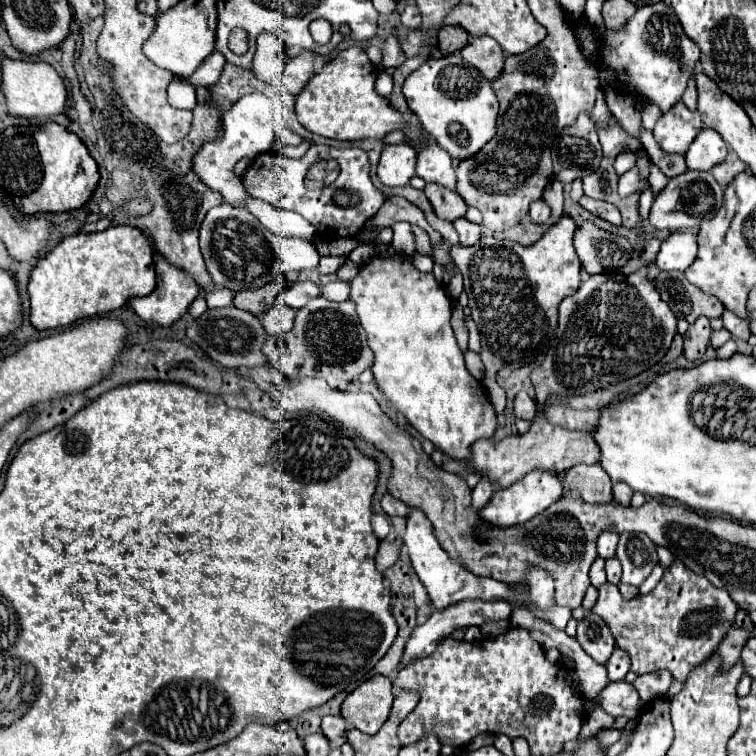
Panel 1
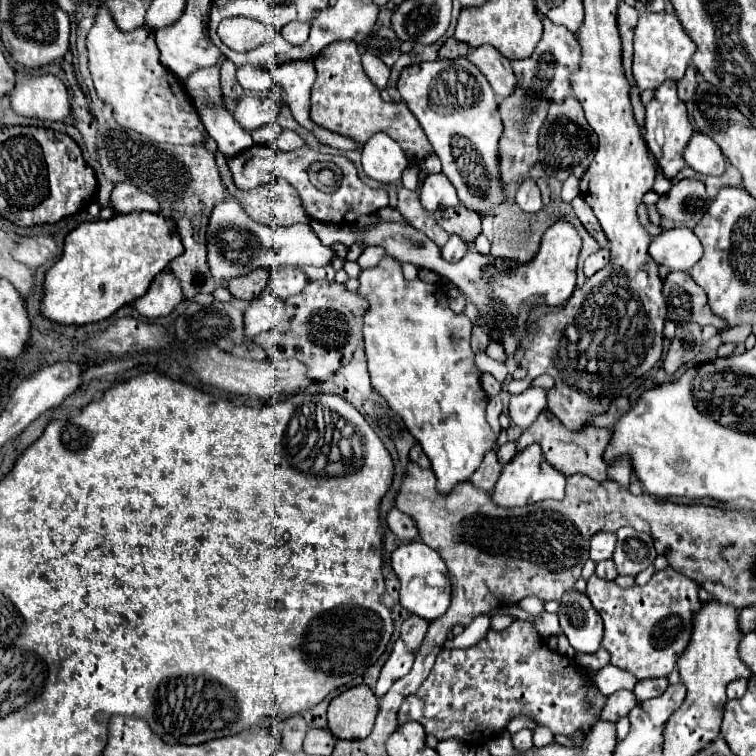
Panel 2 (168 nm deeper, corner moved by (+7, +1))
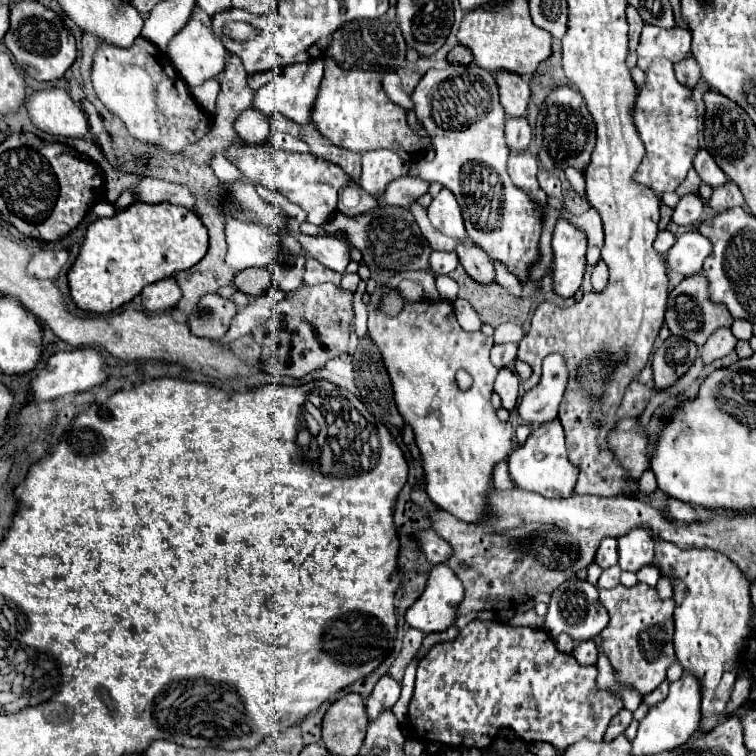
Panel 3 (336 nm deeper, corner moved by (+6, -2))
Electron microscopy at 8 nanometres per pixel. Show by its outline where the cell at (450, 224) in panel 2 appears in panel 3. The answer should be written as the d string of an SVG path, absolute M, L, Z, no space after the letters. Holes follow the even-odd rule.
M470 240L458 242L456 252L460 256L460 264L468 272L468 276L472 276L476 282L488 284L494 280L494 268L490 264L488 254L484 250L478 250L478 246L474 246L474 242L470 242Z

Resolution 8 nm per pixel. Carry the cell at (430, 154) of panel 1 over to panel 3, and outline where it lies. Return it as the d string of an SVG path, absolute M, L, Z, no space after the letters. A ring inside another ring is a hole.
M442 188L438 196L434 196L432 204L428 206L428 218L442 234L450 238L466 238L462 212L458 210L458 202L450 190Z

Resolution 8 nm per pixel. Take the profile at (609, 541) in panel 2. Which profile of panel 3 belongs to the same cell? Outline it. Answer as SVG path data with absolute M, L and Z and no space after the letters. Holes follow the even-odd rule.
M604 538L600 542L600 548L596 550L594 562L600 568L610 568L618 562L618 542L616 542L616 538Z

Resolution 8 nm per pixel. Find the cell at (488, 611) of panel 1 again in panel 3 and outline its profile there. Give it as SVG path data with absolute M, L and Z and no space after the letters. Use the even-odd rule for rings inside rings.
M384 674L378 684L374 686L370 698L366 700L366 710L368 710L368 718L374 720L382 710L394 706L394 702L400 696L400 682L394 680L390 674Z

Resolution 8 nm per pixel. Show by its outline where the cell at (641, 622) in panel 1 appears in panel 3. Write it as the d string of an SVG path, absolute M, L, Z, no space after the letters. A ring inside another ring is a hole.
M616 586L600 590L600 602L608 610L610 622L602 630L602 650L622 682L632 684L642 696L666 680L666 672L676 662L674 656L674 600L662 600L652 586Z

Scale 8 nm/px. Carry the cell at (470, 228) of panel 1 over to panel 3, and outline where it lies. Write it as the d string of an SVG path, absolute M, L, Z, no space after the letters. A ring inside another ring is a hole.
M454 250L452 252L432 252L430 266L432 266L434 276L450 274L458 266L458 254Z

